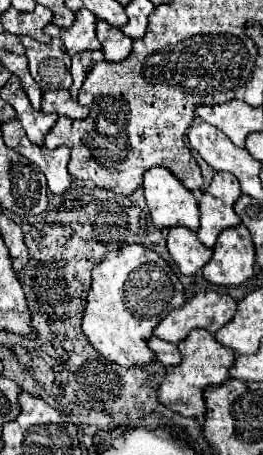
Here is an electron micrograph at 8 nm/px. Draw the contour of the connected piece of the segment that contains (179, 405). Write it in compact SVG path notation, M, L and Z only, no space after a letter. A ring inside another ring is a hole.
M195 328L179 346L179 352L183 356L181 364L171 368L161 382L159 388L159 400L171 408L173 412L179 412L189 418L203 418L205 416L205 404L203 404L203 390L211 384L223 384L229 378L229 368L235 362L235 352L221 346L213 334L209 334L203 328Z

